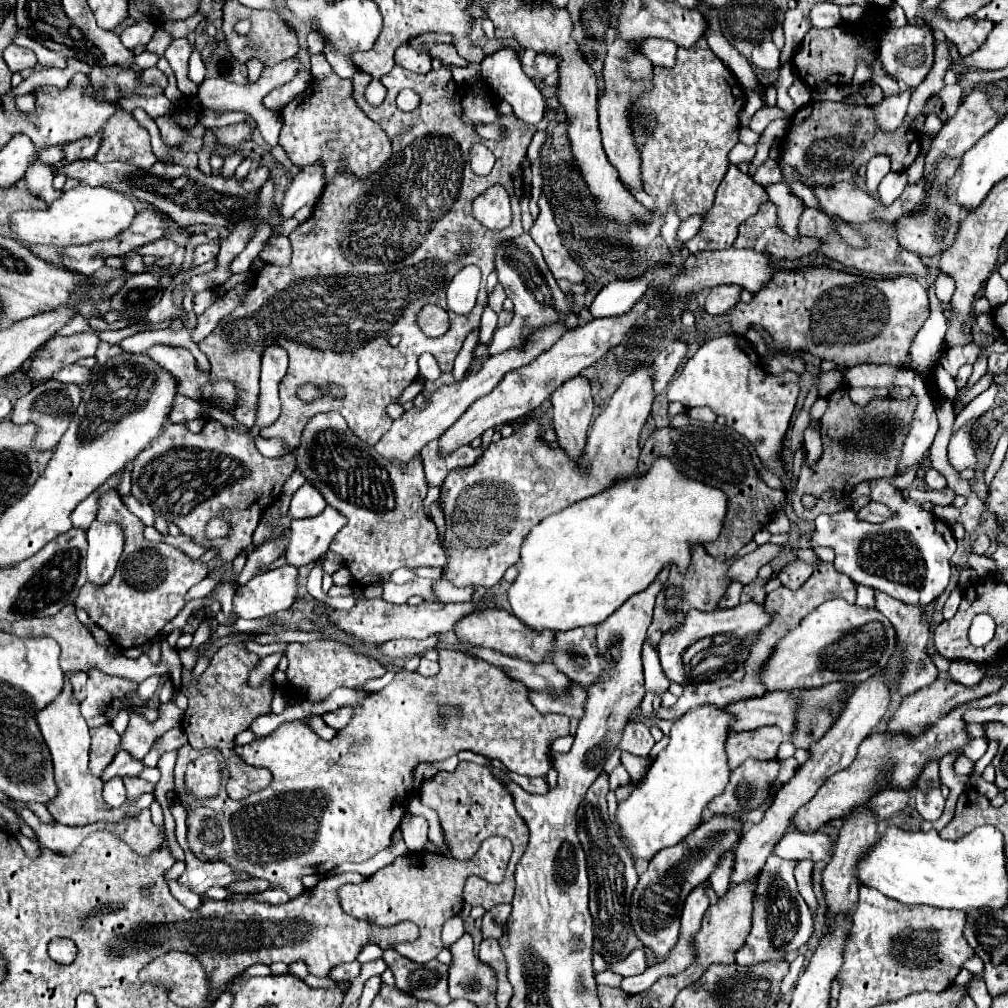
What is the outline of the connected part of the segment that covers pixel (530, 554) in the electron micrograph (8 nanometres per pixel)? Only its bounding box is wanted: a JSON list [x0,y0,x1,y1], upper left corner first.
[509,457,729,631]

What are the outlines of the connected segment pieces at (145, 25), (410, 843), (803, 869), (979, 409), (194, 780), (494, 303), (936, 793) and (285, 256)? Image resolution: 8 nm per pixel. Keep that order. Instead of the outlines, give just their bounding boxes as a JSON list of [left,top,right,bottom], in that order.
[[121,21,155,49],[400,814,428,852],[795,859,819,911],[953,385,997,433],[185,753,219,797],[489,285,507,313],[917,787,945,821],[259,235,291,265]]

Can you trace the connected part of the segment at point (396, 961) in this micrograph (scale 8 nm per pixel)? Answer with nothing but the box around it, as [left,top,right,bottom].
[383,949,451,1005]

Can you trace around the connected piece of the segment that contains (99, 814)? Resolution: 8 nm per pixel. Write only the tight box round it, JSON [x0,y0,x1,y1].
[35,677,153,827]

